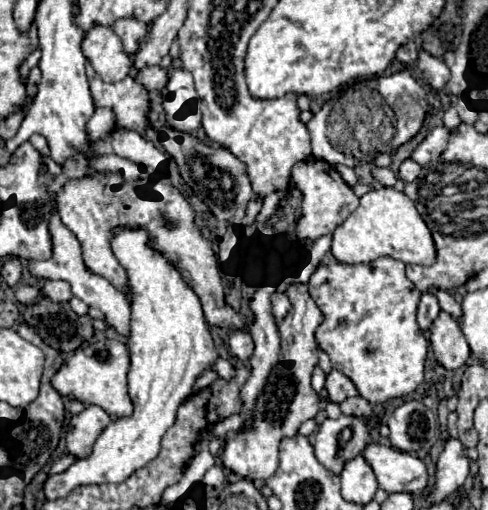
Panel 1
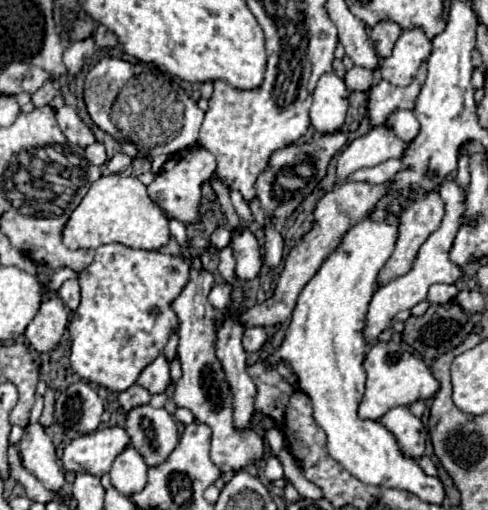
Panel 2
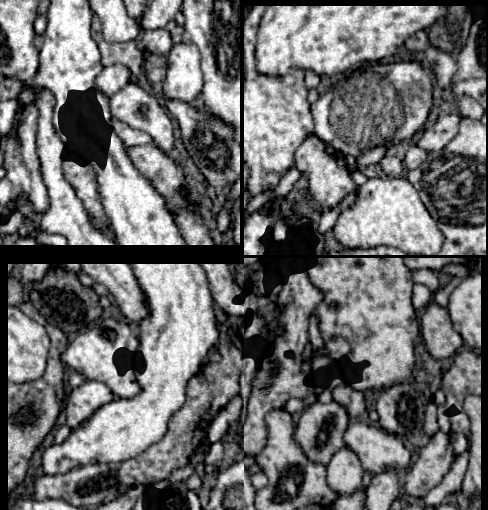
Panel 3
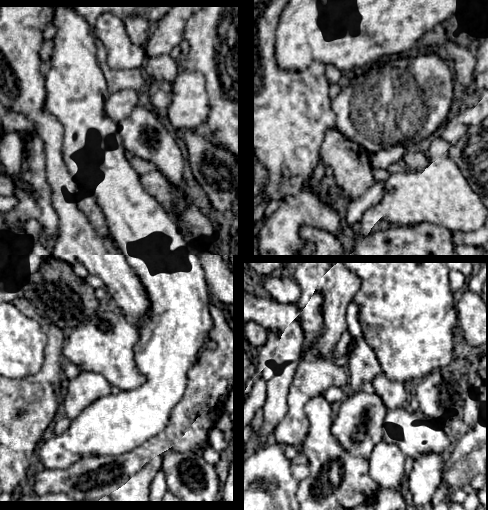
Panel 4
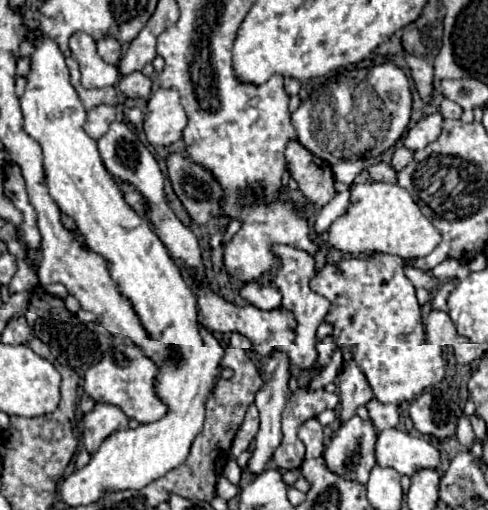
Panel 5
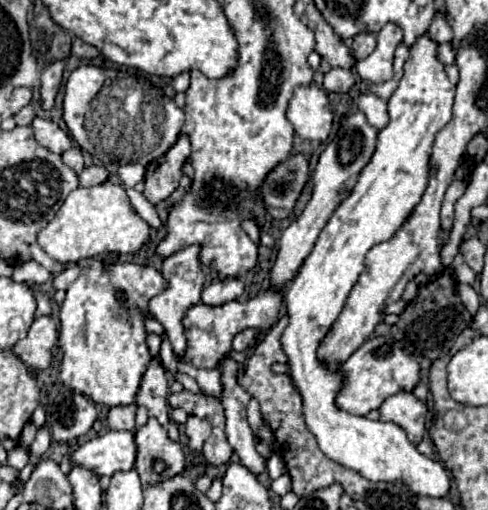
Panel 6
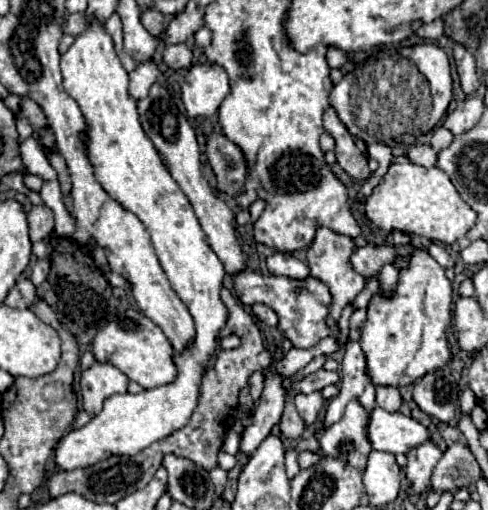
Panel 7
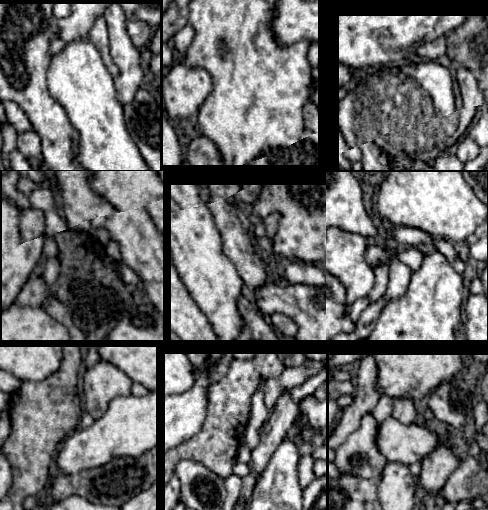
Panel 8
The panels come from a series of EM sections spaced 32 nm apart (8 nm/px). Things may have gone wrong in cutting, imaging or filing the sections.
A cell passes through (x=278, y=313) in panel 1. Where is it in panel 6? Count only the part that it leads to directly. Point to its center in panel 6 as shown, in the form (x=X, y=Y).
(x=229, y=288)

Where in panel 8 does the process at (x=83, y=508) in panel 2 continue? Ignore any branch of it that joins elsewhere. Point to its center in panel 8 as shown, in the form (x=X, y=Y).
(x=436, y=468)

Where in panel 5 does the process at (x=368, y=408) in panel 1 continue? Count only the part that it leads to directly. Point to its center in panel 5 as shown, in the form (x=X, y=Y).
(x=385, y=416)

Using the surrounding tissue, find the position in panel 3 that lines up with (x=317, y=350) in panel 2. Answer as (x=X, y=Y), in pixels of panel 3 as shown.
(x=184, y=334)

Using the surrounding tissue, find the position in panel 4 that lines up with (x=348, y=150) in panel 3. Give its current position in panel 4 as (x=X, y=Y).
(x=370, y=145)

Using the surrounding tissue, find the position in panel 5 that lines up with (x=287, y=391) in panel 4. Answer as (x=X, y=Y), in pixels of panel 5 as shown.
(x=280, y=418)

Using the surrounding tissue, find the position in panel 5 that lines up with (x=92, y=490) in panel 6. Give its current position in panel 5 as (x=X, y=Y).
(x=417, y=487)

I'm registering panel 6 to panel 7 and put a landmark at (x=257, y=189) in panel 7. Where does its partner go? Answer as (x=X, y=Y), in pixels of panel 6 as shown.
(x=255, y=213)

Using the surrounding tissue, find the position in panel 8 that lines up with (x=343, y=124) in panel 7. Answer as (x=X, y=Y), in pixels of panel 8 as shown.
(x=345, y=143)

